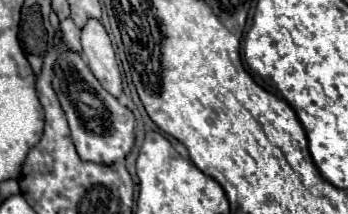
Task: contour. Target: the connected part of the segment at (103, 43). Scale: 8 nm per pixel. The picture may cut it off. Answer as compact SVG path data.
M89 19L89 23L81 31L81 43L83 43L83 55L93 71L93 75L103 83L103 87L119 97L123 93L121 85L121 73L115 59L115 51L111 45L111 39L105 31L105 27L97 19Z

